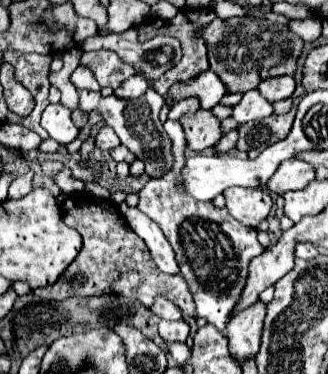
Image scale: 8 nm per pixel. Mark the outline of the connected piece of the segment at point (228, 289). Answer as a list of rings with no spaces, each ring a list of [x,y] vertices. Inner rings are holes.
[[[167,119],[163,127],[173,141],[175,163],[173,163],[173,169],[165,177],[147,181],[147,185],[139,191],[137,209],[161,227],[171,247],[175,249],[181,273],[193,293],[197,315],[205,317],[211,325],[215,325],[223,333],[229,323],[229,315],[233,307],[237,305],[241,291],[245,287],[249,261],[261,255],[265,249],[257,241],[257,231],[233,219],[227,213],[227,209],[217,209],[213,201],[201,203],[189,197],[187,193],[183,193],[179,177],[181,177],[181,169],[185,167],[187,141],[177,121]]]

